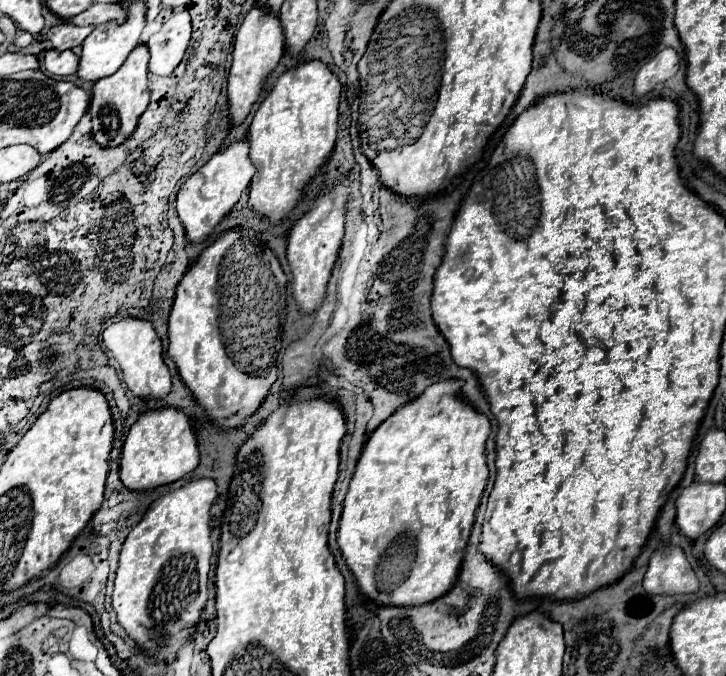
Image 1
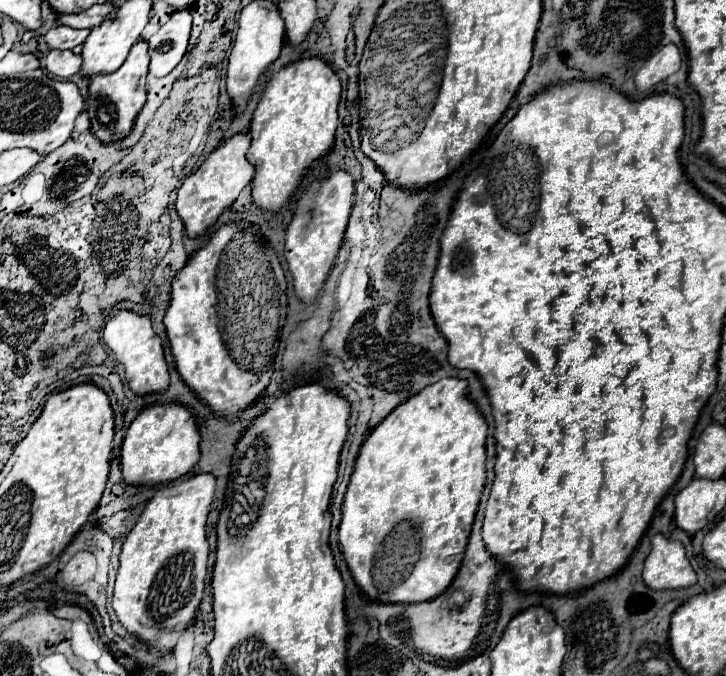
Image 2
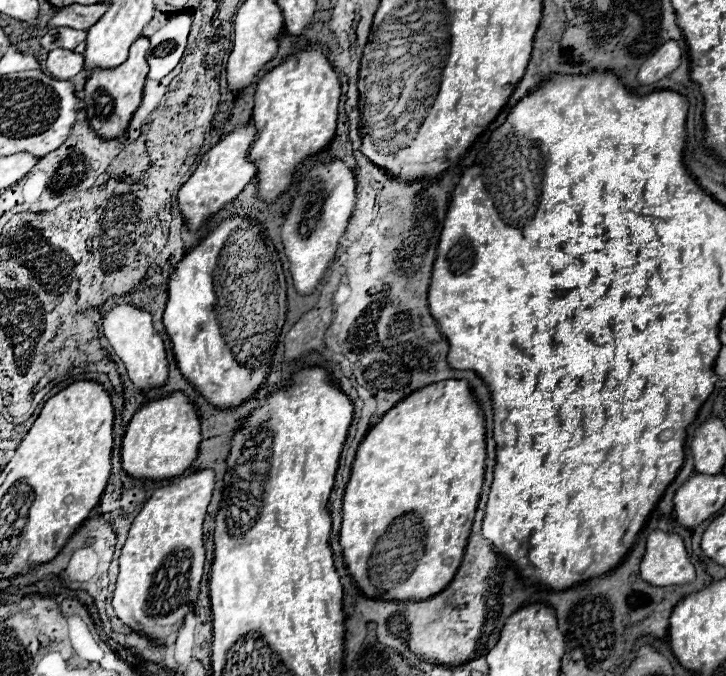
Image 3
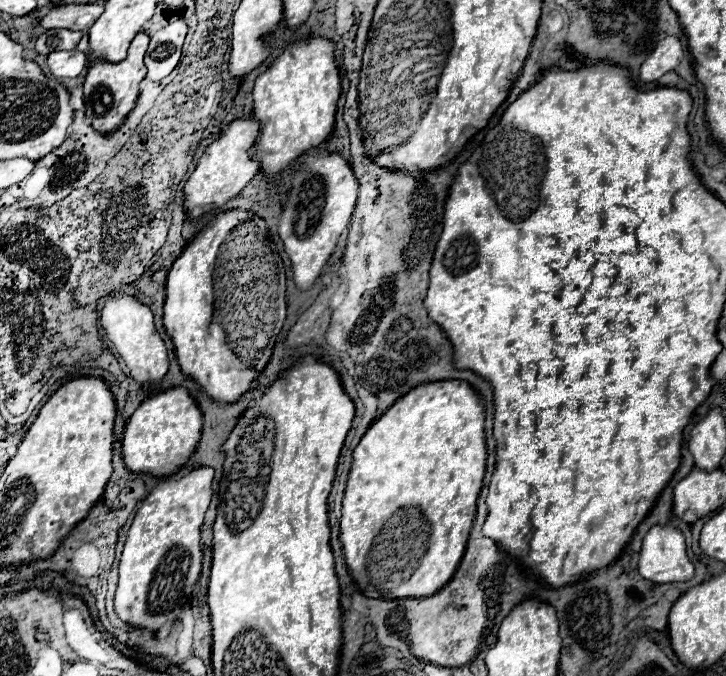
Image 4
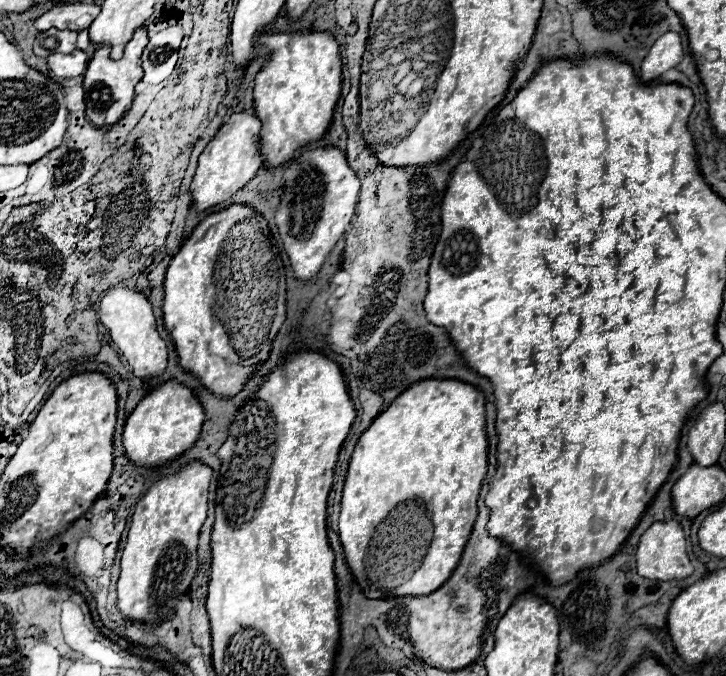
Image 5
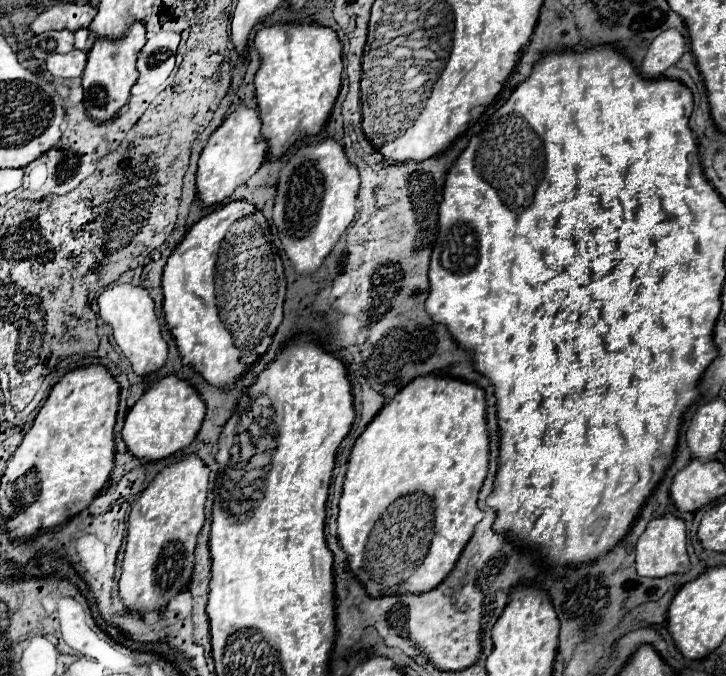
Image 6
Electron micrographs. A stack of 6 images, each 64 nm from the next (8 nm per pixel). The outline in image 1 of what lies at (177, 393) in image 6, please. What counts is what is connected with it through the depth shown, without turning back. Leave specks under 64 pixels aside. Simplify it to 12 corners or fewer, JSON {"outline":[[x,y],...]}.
{"outline":[[150,410],[120,456],[130,490],[190,474],[200,452],[190,418]]}

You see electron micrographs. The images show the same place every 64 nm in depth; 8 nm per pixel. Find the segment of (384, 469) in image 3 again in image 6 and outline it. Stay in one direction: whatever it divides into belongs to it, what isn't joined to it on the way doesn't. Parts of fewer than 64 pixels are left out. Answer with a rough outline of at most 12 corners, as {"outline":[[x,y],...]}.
{"outline":[[436,372],[356,438],[338,542],[370,596],[450,574],[484,390]]}

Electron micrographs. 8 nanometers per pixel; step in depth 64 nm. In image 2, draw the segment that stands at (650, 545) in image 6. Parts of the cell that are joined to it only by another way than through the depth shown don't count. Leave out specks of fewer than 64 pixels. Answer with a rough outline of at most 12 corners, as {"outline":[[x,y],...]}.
{"outline":[[652,536],[642,578],[652,590],[696,584],[684,546]]}

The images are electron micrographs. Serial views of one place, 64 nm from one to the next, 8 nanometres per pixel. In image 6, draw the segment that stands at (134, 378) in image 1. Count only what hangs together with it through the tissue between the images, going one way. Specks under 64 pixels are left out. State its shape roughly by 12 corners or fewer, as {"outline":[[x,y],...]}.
{"outline":[[142,286],[98,296],[100,318],[136,374],[164,366],[168,344]]}

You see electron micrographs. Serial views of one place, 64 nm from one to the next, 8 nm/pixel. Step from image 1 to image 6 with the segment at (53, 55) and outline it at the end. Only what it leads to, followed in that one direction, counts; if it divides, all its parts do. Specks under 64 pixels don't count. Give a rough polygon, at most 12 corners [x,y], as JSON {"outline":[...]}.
{"outline":[[86,52],[52,54],[46,68],[54,78],[78,78]]}

